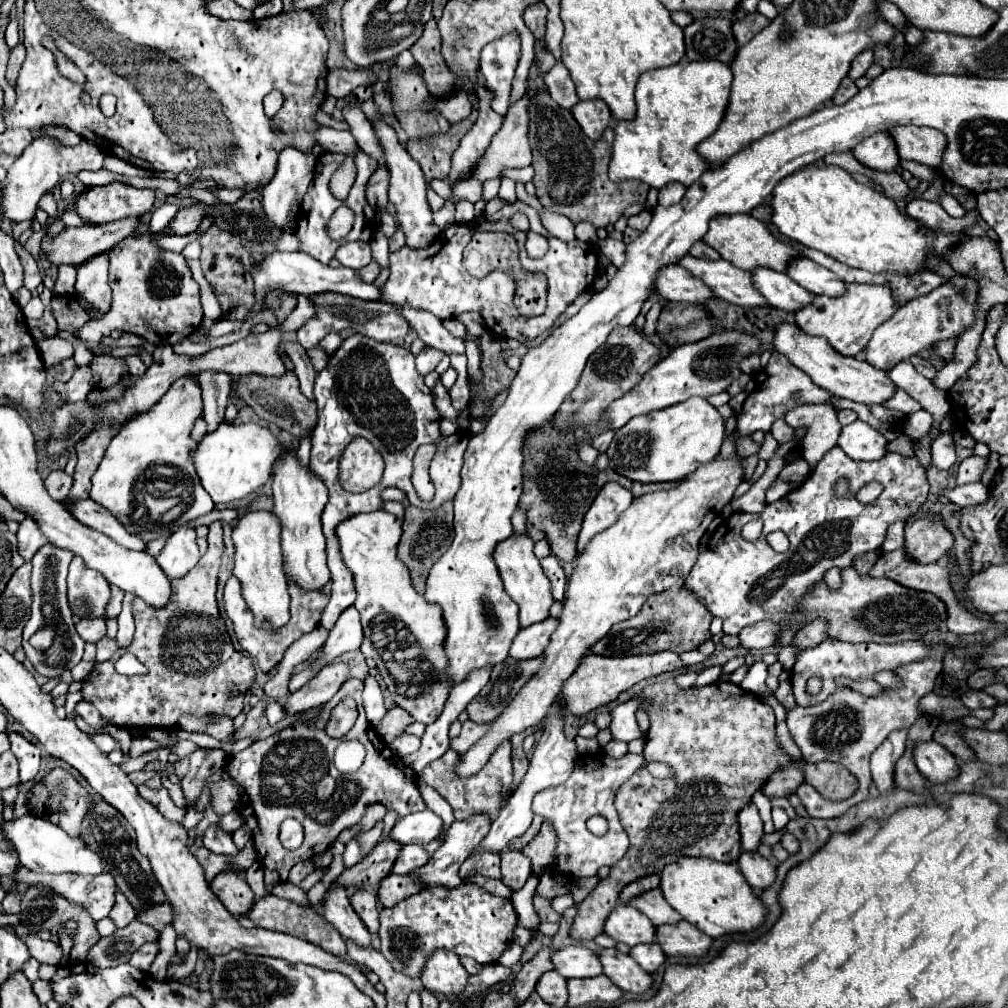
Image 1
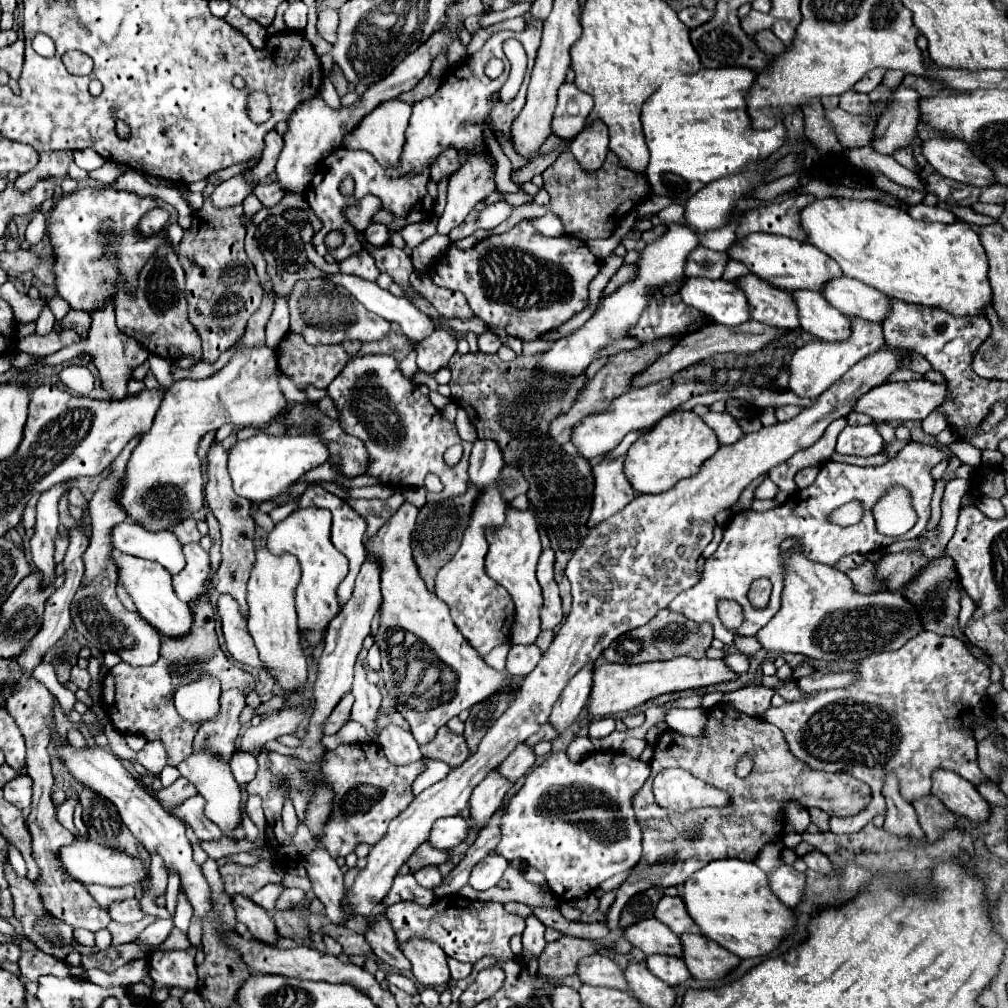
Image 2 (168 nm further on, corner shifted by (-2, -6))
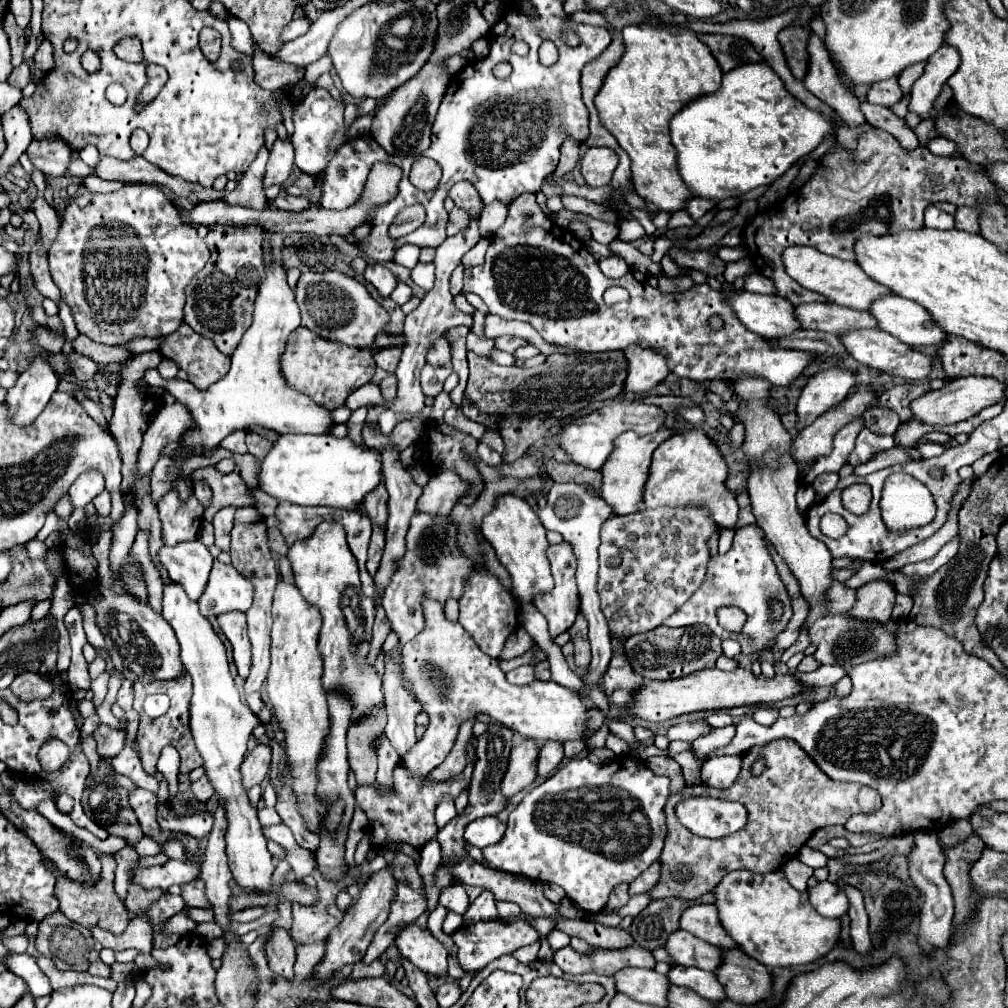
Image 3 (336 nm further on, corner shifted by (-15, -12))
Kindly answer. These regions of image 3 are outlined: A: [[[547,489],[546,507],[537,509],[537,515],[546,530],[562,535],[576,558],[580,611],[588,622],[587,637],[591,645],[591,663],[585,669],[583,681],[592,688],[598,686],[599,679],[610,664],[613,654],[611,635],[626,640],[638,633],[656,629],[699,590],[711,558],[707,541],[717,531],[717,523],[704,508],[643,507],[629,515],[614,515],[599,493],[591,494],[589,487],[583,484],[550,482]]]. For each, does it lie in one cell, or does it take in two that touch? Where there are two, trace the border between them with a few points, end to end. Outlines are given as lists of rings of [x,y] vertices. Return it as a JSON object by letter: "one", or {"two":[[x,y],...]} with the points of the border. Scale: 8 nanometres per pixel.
{"A":{"two":[[613,515],[600,527],[598,577],[596,583],[601,611],[611,634]]}}

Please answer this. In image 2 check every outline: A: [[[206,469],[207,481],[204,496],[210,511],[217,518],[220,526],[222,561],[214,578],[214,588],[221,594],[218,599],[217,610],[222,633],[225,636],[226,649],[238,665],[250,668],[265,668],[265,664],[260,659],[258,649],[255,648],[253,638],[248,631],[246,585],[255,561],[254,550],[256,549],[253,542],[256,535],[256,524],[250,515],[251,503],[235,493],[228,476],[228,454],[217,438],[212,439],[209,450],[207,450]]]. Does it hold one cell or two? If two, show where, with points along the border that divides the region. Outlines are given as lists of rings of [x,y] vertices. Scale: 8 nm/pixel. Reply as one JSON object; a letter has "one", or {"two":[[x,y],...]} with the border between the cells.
{"A":{"two":[[221,594],[229,594],[238,603],[239,608],[246,617]]}}

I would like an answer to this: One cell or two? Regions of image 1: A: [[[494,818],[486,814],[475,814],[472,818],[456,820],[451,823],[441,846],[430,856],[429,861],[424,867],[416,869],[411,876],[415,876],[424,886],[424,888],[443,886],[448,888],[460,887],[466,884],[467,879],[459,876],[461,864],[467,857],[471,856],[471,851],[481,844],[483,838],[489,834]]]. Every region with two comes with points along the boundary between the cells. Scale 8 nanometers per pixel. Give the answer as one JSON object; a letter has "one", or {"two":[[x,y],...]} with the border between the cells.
{"A":"one"}

